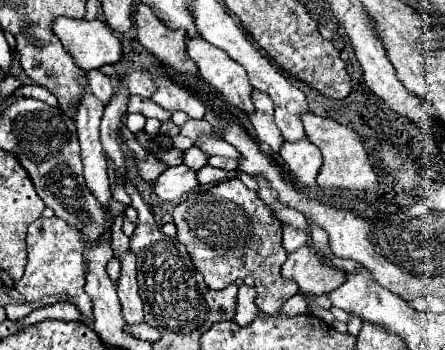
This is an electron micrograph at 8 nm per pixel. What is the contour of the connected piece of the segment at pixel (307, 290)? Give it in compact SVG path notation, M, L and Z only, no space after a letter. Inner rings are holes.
M309 247L289 253L281 277L293 279L303 295L327 295L345 281L345 273L323 265Z

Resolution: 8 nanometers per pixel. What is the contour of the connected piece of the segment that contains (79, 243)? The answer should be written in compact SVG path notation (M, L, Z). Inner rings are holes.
M41 217L33 221L27 231L29 257L27 257L25 275L21 277L21 281L15 283L15 289L31 303L35 303L37 299L45 299L49 295L57 295L59 299L69 297L69 303L73 303L79 309L81 321L91 325L92 301L85 293L85 271L87 271L85 251L91 245L95 243L87 243L81 231L77 231L77 227L69 227L69 223L65 223L59 217L51 217L51 219Z

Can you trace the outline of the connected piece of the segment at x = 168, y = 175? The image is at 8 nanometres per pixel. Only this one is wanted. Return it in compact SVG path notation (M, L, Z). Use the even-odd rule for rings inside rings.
M177 165L165 169L165 173L157 177L157 183L153 183L153 193L161 201L175 201L197 185L197 173L187 165Z

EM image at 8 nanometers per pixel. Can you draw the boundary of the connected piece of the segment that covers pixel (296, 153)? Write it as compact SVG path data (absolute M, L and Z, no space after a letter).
M301 139L295 143L289 143L289 141L283 143L279 155L295 183L307 189L317 187L317 173L323 165L323 159L321 159L319 149L309 139Z

